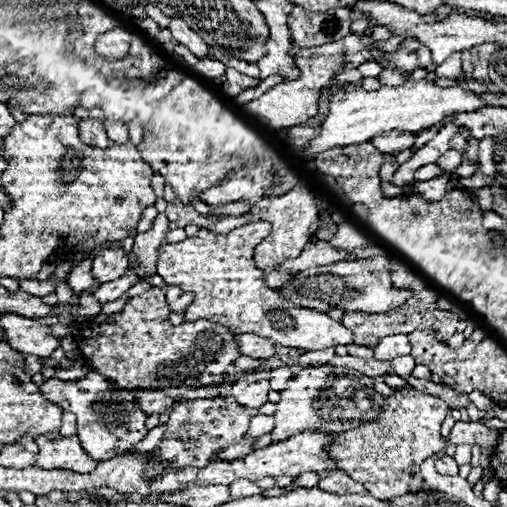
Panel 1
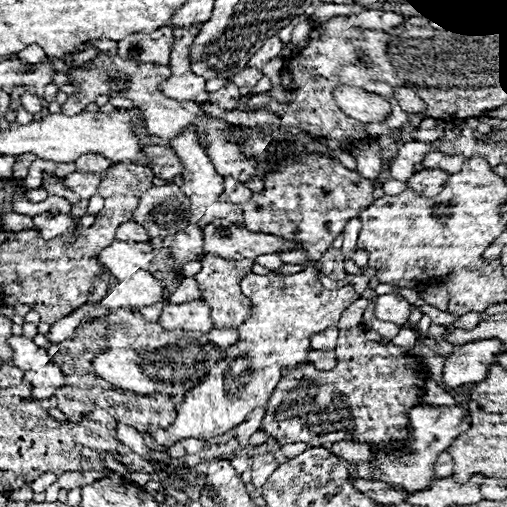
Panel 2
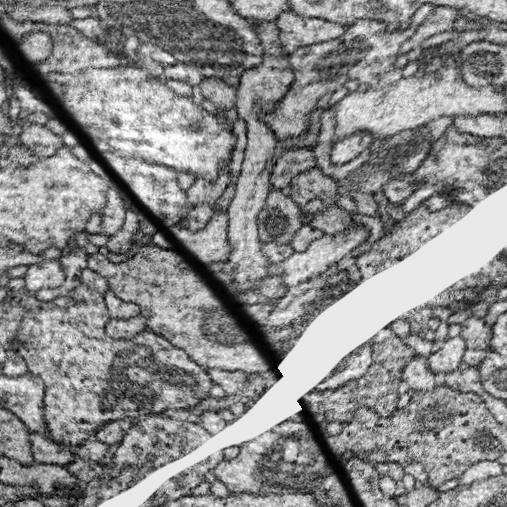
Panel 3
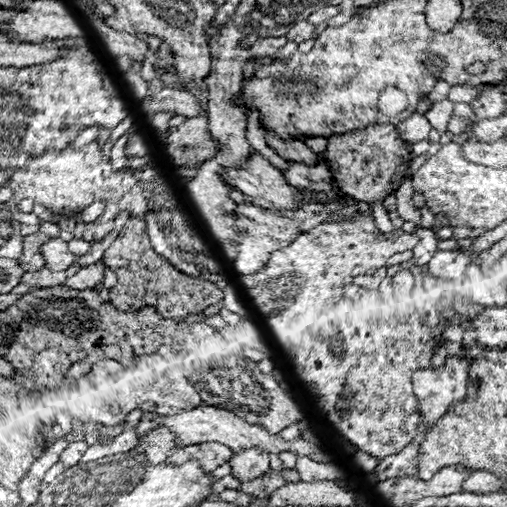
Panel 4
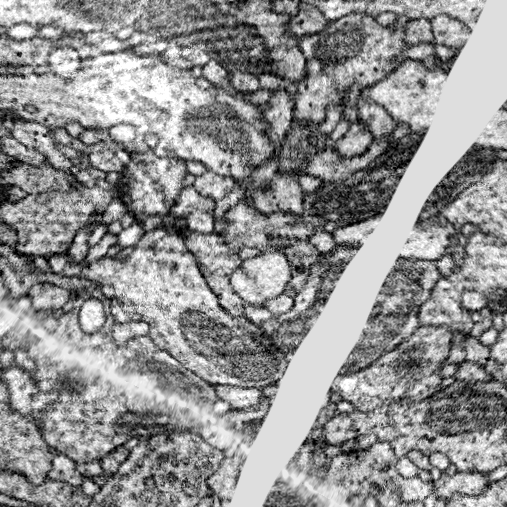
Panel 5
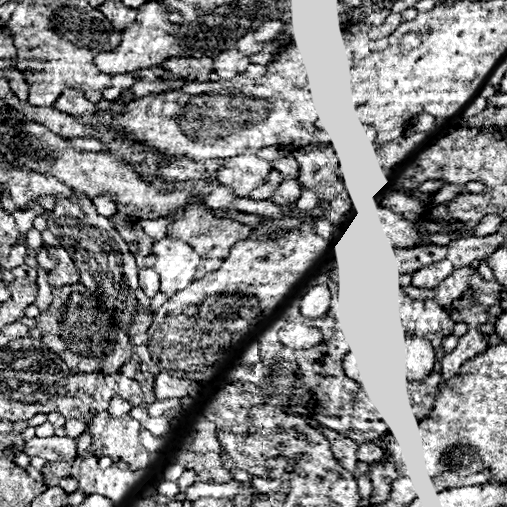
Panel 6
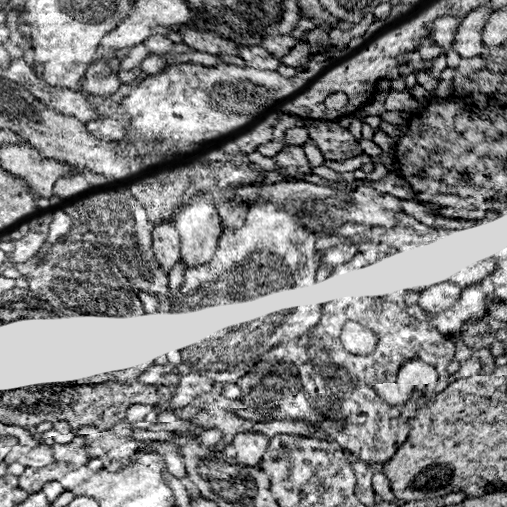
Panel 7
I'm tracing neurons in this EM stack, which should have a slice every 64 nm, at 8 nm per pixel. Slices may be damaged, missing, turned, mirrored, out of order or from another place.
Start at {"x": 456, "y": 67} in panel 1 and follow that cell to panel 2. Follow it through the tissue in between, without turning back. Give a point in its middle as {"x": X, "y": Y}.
{"x": 31, "y": 104}

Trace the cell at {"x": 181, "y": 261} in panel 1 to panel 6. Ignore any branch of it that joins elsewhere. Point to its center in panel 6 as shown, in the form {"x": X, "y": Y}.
{"x": 239, "y": 307}

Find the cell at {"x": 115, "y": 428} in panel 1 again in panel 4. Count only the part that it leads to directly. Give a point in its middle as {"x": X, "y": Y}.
{"x": 437, "y": 390}

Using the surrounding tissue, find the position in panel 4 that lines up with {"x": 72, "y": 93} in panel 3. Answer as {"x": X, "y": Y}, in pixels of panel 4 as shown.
{"x": 405, "y": 57}

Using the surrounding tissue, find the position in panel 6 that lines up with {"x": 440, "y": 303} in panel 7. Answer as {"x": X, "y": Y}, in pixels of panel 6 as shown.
{"x": 435, "y": 280}

